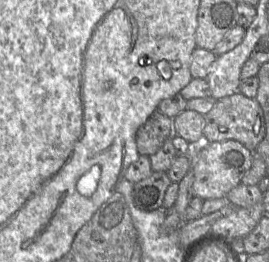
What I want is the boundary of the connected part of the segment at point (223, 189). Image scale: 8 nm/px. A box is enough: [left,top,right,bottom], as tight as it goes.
[189,140,253,200]

